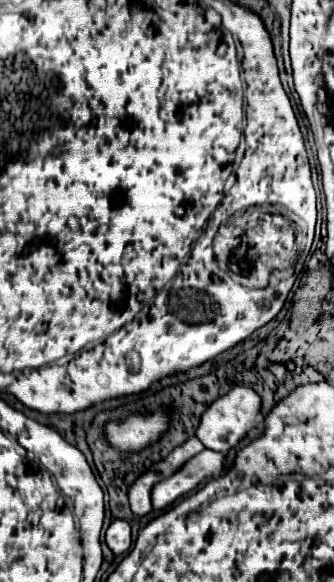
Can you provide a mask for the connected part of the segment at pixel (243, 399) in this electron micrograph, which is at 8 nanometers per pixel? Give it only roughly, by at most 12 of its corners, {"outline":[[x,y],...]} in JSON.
{"outline":[[234,387],[202,415],[196,437],[230,451],[262,431],[262,399]]}

